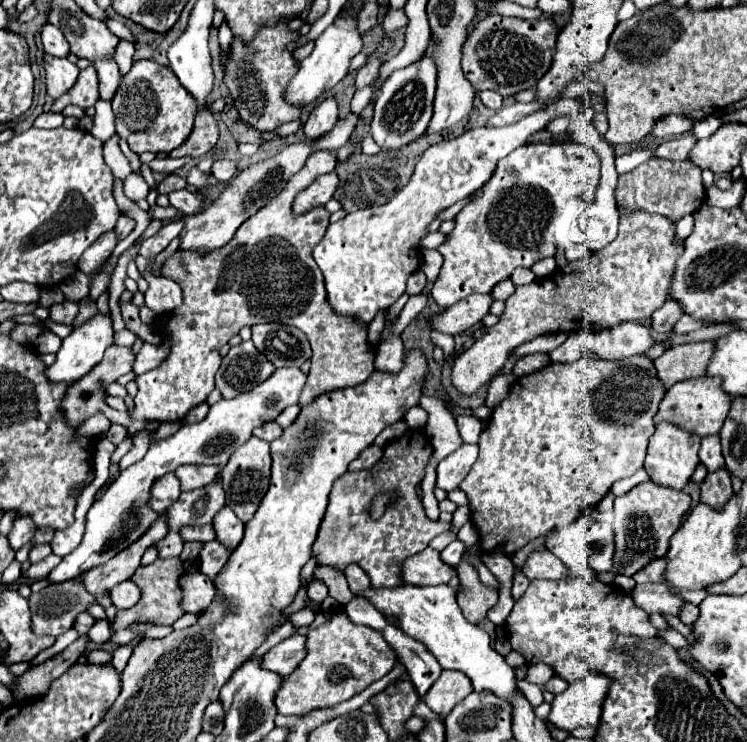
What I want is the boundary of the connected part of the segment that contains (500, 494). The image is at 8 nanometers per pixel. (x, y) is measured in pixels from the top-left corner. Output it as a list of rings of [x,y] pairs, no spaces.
[[[635,355],[635,357],[627,357],[621,361],[603,361],[603,359],[587,359],[581,357],[575,363],[549,363],[549,367],[543,367],[541,371],[535,371],[533,375],[523,375],[521,379],[517,379],[509,391],[509,395],[503,399],[503,403],[499,407],[493,409],[491,419],[487,429],[481,433],[479,439],[479,459],[473,465],[473,469],[469,471],[469,475],[463,479],[461,489],[467,493],[469,497],[469,509],[471,509],[471,519],[479,531],[479,545],[485,553],[505,553],[511,555],[515,551],[519,551],[521,547],[525,547],[527,543],[531,543],[533,539],[545,535],[547,531],[565,525],[565,523],[573,523],[575,519],[581,517],[581,513],[599,503],[605,493],[611,489],[611,485],[623,477],[633,475],[637,469],[643,467],[645,461],[645,449],[647,449],[647,441],[655,431],[655,423],[653,417],[657,413],[657,407],[661,403],[665,395],[663,385],[657,379],[655,367],[653,367],[653,359],[645,357],[645,355]]]

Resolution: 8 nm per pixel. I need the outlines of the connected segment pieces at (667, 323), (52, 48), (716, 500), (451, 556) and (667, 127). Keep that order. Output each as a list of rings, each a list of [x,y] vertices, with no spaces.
[[[669,299],[663,307],[659,307],[659,309],[651,315],[651,327],[653,327],[653,331],[657,331],[657,333],[661,333],[661,335],[667,335],[667,333],[671,333],[675,321],[677,321],[681,315],[683,315],[681,307]]]
[[[43,25],[41,39],[43,39],[45,53],[49,53],[53,57],[67,57],[69,55],[69,43],[67,43],[67,39],[61,33],[59,27],[55,27],[55,25]]]
[[[725,467],[715,473],[709,473],[701,483],[701,501],[717,511],[731,499],[731,495],[731,475]]]
[[[455,539],[451,545],[447,545],[447,547],[445,547],[445,551],[441,553],[441,557],[443,557],[443,561],[445,561],[445,563],[449,563],[451,567],[457,567],[457,565],[459,565],[459,561],[461,561],[463,551],[465,551],[463,541]]]
[[[669,115],[655,123],[653,135],[655,137],[679,137],[679,135],[685,135],[687,131],[691,131],[691,127],[693,127],[691,119],[681,117],[681,115]]]

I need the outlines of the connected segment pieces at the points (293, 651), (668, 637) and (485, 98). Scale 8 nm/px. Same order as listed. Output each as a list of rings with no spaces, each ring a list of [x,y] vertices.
[[[293,635],[289,639],[281,641],[279,645],[275,645],[273,649],[269,649],[261,657],[261,665],[265,665],[265,669],[277,671],[277,675],[285,677],[301,663],[303,657],[305,657],[305,637]]]
[[[667,629],[667,631],[659,631],[659,635],[661,635],[661,639],[665,639],[669,645],[673,645],[675,649],[681,649],[681,647],[687,647],[689,643],[687,643],[687,639],[679,633],[679,631],[675,631],[675,629]]]
[[[481,91],[479,93],[479,97],[481,97],[481,101],[483,101],[483,105],[485,107],[489,107],[489,109],[501,109],[501,101],[503,101],[503,97],[501,95],[497,95],[497,93],[493,93],[493,91]]]

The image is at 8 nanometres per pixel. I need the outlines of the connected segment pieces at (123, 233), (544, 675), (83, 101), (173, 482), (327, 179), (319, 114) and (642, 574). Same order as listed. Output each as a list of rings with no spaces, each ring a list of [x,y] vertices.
[[[121,215],[119,221],[117,221],[117,225],[115,225],[117,237],[119,237],[119,239],[125,239],[133,229],[135,229],[135,221],[133,221],[131,217],[127,217],[127,215]]]
[[[537,663],[537,665],[529,665],[527,679],[529,679],[531,683],[537,683],[537,685],[543,687],[553,675],[555,675],[555,673],[553,673],[553,669],[551,669],[549,665],[545,665],[545,663]]]
[[[87,67],[85,71],[81,71],[75,87],[65,95],[65,97],[59,97],[53,105],[51,105],[51,111],[57,111],[61,113],[67,105],[77,105],[81,109],[87,109],[87,107],[95,107],[99,99],[99,91],[97,91],[97,71],[95,67]]]
[[[173,473],[163,475],[161,479],[155,481],[153,489],[151,489],[151,499],[149,499],[149,507],[157,513],[163,513],[169,505],[173,505],[173,501],[181,495],[181,487],[179,481],[175,479]]]
[[[327,173],[317,177],[305,191],[297,193],[297,199],[293,201],[293,215],[303,215],[305,211],[311,211],[313,207],[323,207],[337,189],[337,173]]]
[[[325,99],[309,115],[309,119],[303,127],[303,133],[307,139],[313,141],[313,139],[319,139],[321,135],[325,135],[325,131],[329,131],[329,127],[333,127],[333,123],[337,123],[337,103],[335,103],[335,99]]]
[[[655,559],[653,563],[649,563],[641,571],[637,571],[637,575],[633,575],[633,579],[635,579],[635,583],[659,583],[659,581],[663,581],[663,571],[665,571],[665,559]]]

